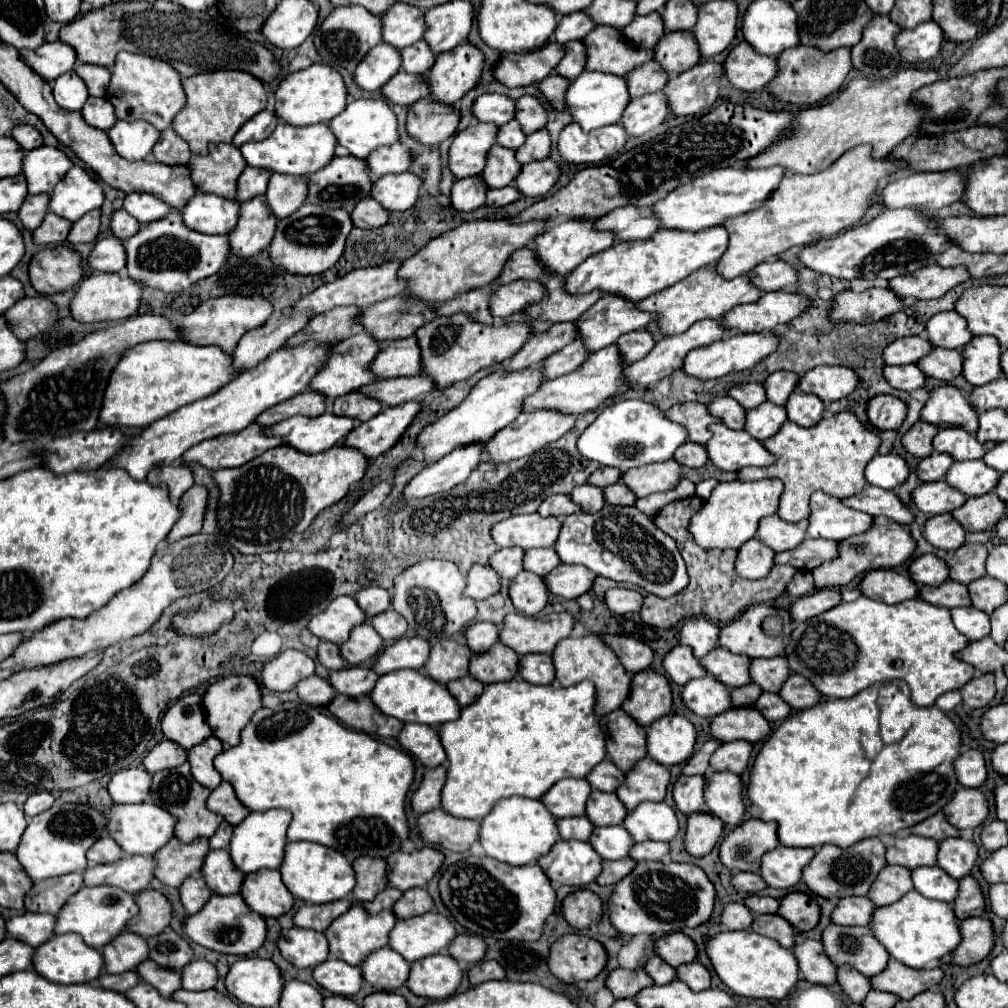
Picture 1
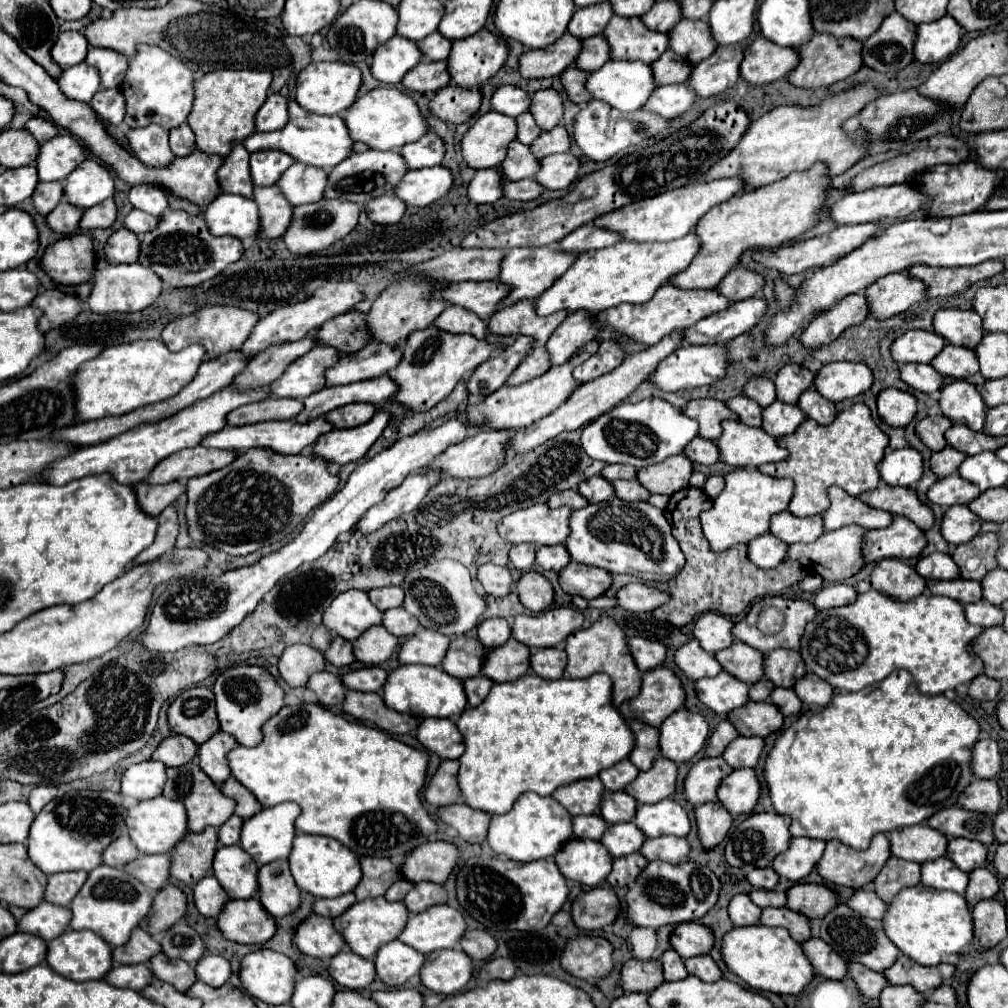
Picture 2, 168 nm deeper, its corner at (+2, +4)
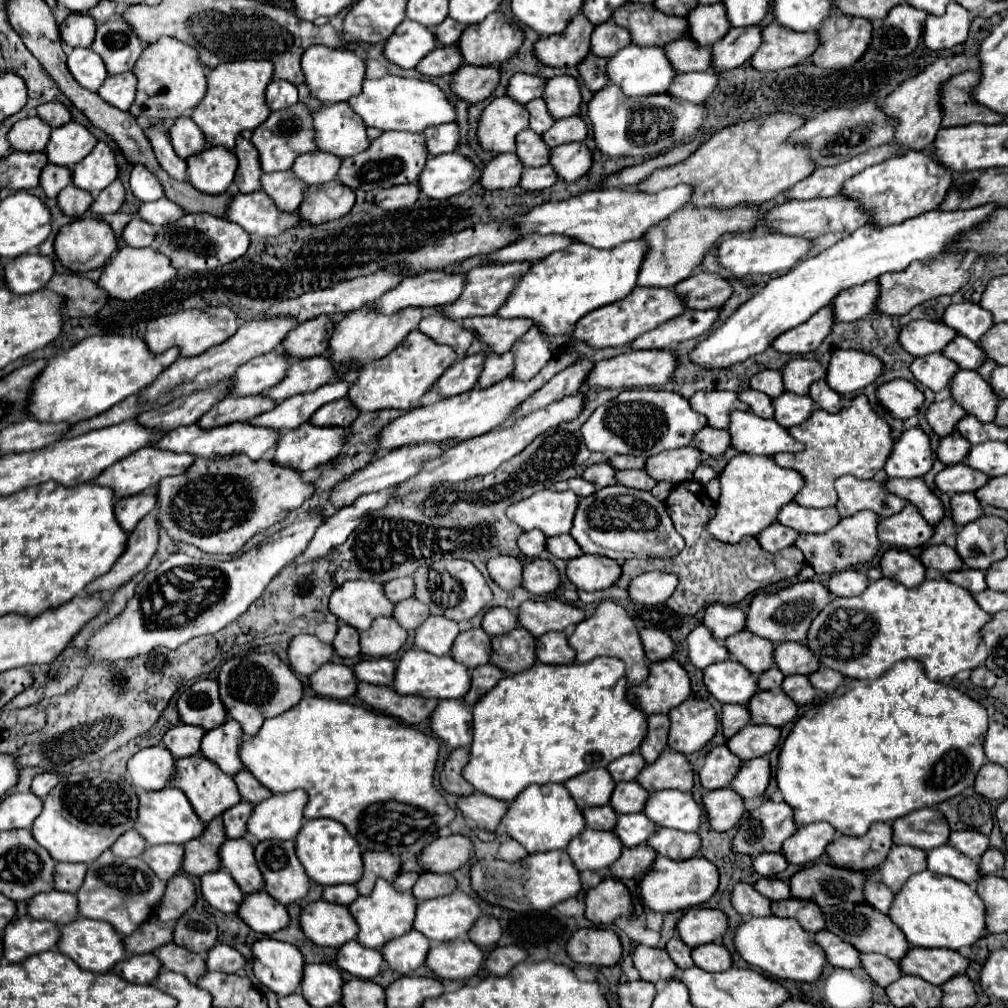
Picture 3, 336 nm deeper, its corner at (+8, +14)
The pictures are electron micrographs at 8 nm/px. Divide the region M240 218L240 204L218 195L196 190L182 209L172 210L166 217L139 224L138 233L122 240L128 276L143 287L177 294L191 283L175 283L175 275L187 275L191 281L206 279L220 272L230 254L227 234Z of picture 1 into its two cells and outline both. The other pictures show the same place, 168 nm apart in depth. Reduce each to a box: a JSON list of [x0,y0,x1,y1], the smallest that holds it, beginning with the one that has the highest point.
[[177,190,240,235],[122,210,230,294]]

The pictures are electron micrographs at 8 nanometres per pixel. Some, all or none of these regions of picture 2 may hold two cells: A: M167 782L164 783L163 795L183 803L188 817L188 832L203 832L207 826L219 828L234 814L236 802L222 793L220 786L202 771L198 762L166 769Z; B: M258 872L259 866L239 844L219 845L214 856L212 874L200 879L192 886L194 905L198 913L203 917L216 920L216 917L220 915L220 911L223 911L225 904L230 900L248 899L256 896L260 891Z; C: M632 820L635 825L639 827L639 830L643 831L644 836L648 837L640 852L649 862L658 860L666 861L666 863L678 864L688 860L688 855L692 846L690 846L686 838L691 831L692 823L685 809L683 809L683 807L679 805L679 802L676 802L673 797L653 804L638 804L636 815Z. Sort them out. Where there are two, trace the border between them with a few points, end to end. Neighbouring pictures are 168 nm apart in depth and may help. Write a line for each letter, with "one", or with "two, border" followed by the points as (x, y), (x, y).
A: one
B: two, border (213, 874), (221, 887), (230, 899)
C: two, border (648, 838), (664, 834), (673, 834), (685, 838)

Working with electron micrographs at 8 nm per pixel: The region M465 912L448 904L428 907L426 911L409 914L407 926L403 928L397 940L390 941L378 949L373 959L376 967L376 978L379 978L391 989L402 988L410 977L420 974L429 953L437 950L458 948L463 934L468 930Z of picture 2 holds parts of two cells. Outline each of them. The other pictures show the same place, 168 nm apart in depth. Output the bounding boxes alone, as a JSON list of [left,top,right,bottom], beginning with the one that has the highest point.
[[399,905,468,956],[373,938,427,989]]

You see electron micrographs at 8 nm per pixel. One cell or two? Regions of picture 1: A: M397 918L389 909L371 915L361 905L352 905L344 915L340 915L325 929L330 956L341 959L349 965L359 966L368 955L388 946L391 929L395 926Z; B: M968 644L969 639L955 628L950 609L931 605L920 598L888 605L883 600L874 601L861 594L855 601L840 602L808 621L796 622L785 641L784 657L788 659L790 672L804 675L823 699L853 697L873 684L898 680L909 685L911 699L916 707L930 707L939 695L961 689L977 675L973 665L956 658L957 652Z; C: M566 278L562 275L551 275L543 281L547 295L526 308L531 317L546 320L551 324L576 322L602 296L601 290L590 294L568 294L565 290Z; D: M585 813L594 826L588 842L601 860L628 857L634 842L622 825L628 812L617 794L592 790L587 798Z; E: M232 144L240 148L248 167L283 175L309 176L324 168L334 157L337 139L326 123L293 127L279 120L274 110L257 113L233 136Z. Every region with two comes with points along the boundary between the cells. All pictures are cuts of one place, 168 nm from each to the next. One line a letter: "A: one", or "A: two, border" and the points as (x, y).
A: one
B: one
C: one
D: two, border (621, 824), (607, 825), (594, 827)
E: two, border (279, 120), (264, 139), (245, 142), (240, 148)

